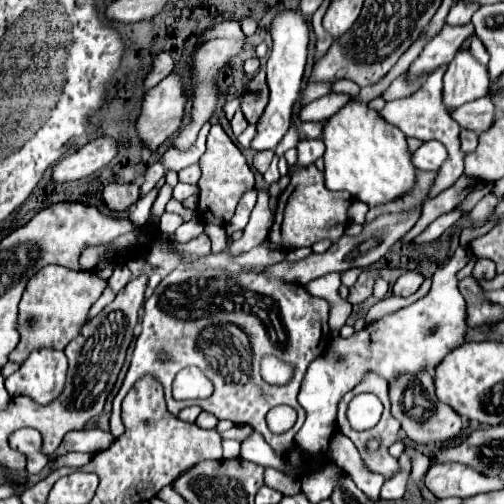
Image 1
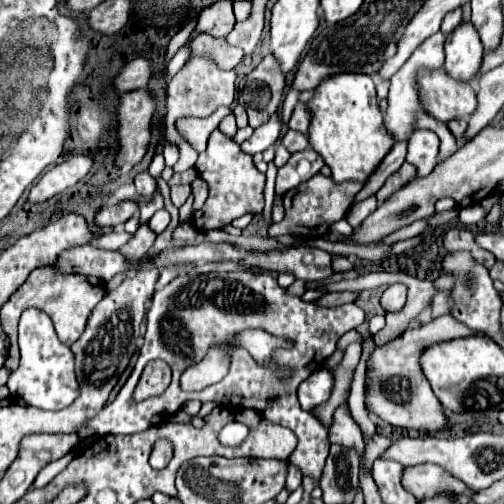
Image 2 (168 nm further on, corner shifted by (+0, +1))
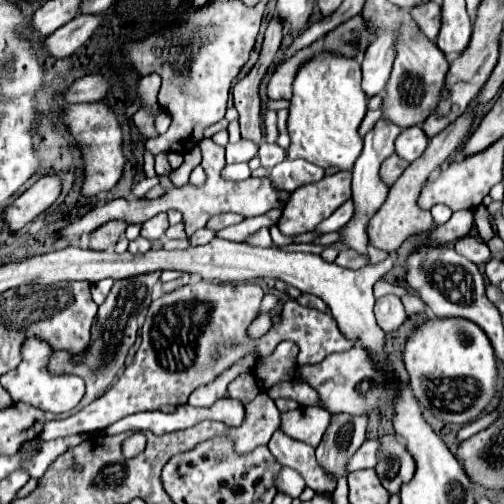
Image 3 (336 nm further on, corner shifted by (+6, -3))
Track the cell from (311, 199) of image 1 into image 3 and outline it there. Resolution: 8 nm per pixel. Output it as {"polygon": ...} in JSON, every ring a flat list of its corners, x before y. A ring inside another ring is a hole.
{"polygon":[[334,173,330,177,324,177,316,183,304,185,300,189,296,189,282,211,282,217,278,221,278,229,282,231,282,235,292,237,292,235,302,235,308,231,314,231,316,225,320,225,324,219,328,219,344,201,348,201,352,197,352,189,350,189,350,181,352,181,352,173]]}

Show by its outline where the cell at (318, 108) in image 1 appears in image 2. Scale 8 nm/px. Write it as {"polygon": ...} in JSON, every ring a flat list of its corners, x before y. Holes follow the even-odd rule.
{"polygon":[[298,103,294,107,294,113,290,117,288,127,294,129,294,131,298,131,298,133,306,133,308,131,308,125,310,125,310,113,308,113,308,109,306,109,304,103]]}

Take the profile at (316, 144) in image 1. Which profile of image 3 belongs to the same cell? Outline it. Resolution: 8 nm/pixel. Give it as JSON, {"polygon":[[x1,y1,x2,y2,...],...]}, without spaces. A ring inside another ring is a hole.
{"polygon":[[286,159,282,163,278,163,272,171,270,171,270,181,278,191,286,191,292,193,294,189,320,181,324,177,324,169,320,169,318,165,312,165,304,159]]}

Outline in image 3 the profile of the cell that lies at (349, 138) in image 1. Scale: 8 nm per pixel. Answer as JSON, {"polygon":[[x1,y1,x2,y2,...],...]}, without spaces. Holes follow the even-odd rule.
{"polygon":[[320,53,312,57,314,61,304,63,300,67,296,79,294,79,294,95,290,99,290,117,288,117,288,133,290,133,290,147,288,147,288,159,306,159,322,169,338,167,340,171,350,171,354,161,358,159,362,151,362,137,358,133,358,127,366,115,366,93,362,91,362,73,360,63,356,59,346,59,340,55]]}

